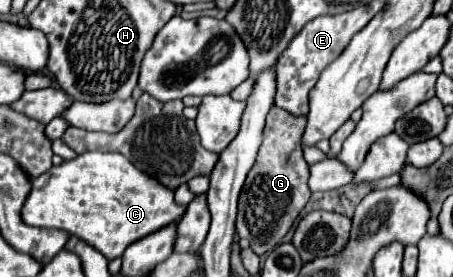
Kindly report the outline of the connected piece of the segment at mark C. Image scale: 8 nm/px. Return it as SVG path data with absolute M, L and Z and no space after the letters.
M85 152L71 162L63 162L61 166L53 166L41 178L33 178L33 190L23 206L23 222L29 226L39 228L59 228L73 236L79 236L89 246L99 250L107 260L121 258L125 248L169 224L177 224L183 214L185 206L177 204L173 198L171 188L163 186L155 178L137 170L123 154L117 152Z

